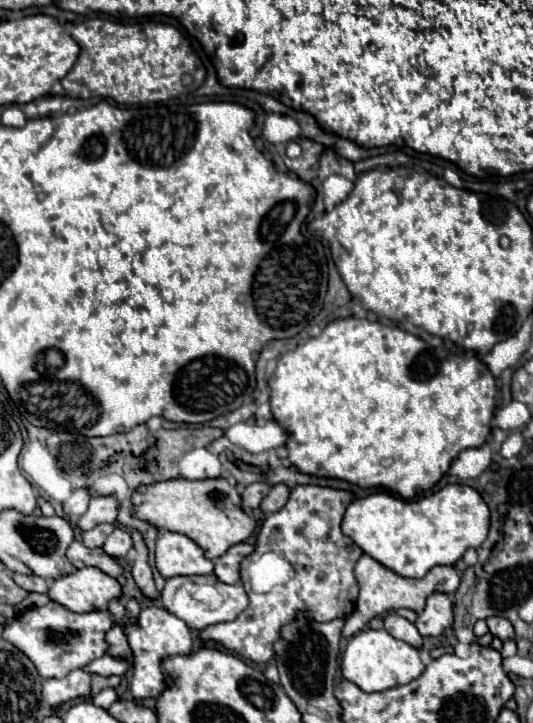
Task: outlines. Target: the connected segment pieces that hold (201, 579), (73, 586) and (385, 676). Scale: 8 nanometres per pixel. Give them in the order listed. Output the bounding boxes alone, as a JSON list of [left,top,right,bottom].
[[161,575,249,629],[47,567,121,613],[341,629,425,693]]

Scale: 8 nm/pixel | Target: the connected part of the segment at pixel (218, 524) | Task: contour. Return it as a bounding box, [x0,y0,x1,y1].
[133,477,255,561]

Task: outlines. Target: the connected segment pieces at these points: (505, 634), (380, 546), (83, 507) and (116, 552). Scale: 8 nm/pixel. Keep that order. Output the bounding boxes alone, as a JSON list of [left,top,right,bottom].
[[487,617,515,639],[341,485,489,577],[63,489,91,517],[103,527,133,559]]

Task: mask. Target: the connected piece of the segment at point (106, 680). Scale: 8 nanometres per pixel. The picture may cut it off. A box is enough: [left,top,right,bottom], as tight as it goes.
[93,675,119,695]

